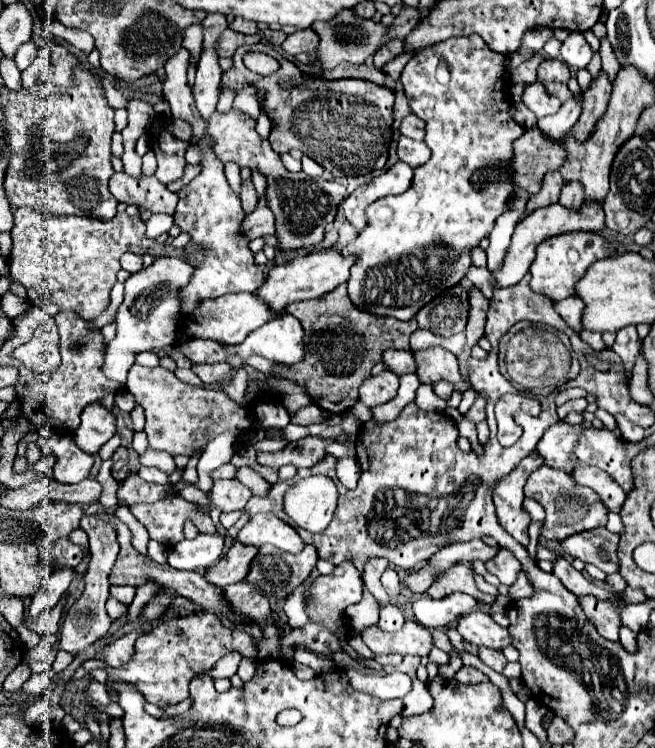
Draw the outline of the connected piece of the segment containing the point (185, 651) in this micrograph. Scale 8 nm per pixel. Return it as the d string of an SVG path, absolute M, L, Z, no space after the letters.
M192 612L180 618L158 624L152 632L142 634L134 644L134 656L120 668L106 668L106 676L112 682L128 682L138 688L146 702L160 708L178 704L188 698L190 680L210 670L222 656L238 651L243 657L255 659L257 648L254 640L245 632L228 630L210 612Z

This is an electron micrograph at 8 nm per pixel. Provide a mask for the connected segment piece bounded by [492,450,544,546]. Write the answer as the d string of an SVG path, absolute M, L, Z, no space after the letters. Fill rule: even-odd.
M534 450L528 454L510 474L500 478L494 486L494 506L496 506L496 516L500 526L512 534L522 546L528 546L528 524L530 524L530 514L524 510L524 484L528 476L540 468L544 460L540 454Z

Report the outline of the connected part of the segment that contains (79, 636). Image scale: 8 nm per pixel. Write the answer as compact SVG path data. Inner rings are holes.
M84 516L80 528L88 534L88 542L90 542L90 562L88 562L88 572L86 572L86 590L82 592L80 600L76 600L70 610L66 612L66 618L64 618L64 624L62 624L62 630L60 630L60 648L70 652L70 654L76 654L76 652L82 652L86 650L90 644L94 644L98 638L106 636L110 624L112 624L112 618L106 614L106 600L108 600L108 588L110 588L110 580L108 580L108 574L116 562L116 556L118 556L118 540L116 540L116 528L102 520L100 516Z

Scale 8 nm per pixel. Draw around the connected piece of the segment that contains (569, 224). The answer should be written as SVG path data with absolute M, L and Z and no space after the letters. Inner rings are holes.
M584 202L582 208L576 210L576 212L568 212L562 204L552 204L552 206L546 206L546 208L534 210L532 214L528 214L516 226L514 236L512 236L512 242L510 242L510 246L506 250L506 256L504 256L502 268L492 272L492 284L494 284L494 288L510 288L510 286L516 286L520 282L520 278L530 270L530 264L534 260L536 246L540 242L544 242L546 238L558 236L558 234L564 234L564 232L574 232L574 230L596 230L596 228L602 228L602 226L604 226L602 206L590 204L590 202Z

